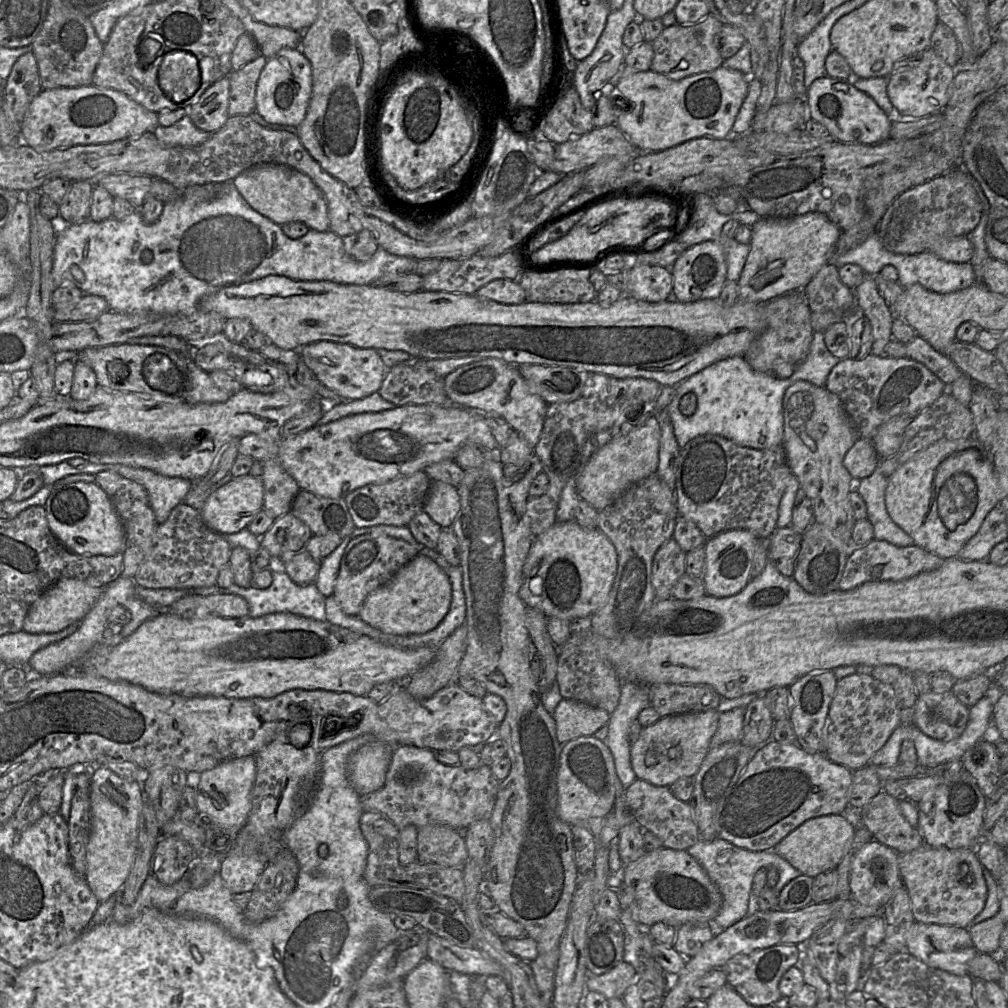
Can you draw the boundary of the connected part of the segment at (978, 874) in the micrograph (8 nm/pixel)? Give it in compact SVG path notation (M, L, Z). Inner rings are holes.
M924 844L912 852L898 853L898 867L910 897L914 920L917 922L957 926L969 930L971 922L985 906L987 886L982 864L973 849L934 848Z

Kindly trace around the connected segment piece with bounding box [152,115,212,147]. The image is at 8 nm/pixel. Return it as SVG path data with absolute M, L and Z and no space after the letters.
M188 115L168 127L157 125L152 132L166 147L195 147L212 134L198 129Z

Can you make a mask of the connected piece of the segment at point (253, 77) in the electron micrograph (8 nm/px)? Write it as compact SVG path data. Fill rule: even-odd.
M259 55L238 70L229 74L229 116L249 116L255 111L256 86L267 59Z

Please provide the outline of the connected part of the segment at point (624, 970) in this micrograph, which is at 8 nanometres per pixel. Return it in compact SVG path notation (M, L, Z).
M621 961L601 975L594 975L587 971L585 987L587 991L599 992L607 999L621 998L636 978L637 970L631 964Z

